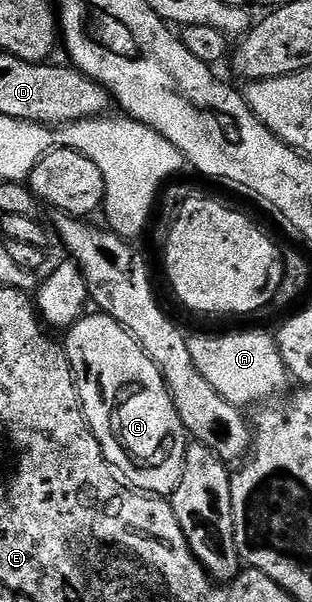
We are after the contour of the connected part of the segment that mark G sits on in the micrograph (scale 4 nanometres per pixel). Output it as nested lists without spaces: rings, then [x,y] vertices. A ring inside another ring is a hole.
[[[103,312],[95,313],[85,313],[67,327],[68,339],[62,342],[68,351],[72,375],[76,378],[76,391],[80,397],[80,406],[84,409],[84,419],[98,440],[105,460],[129,487],[153,496],[171,496],[174,488],[178,488],[178,480],[182,476],[184,453],[190,443],[188,431],[150,356],[146,356],[144,349],[114,319]]]

